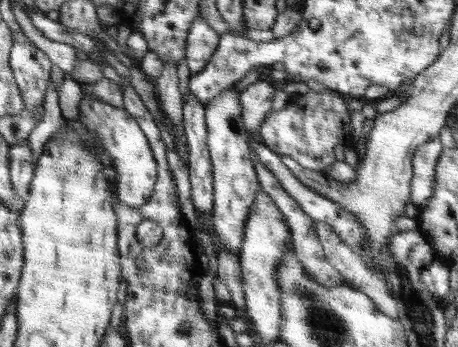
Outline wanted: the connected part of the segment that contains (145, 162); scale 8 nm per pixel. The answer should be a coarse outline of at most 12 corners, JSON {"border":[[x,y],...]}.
{"border":[[83,93],[80,122],[114,162],[115,202],[149,201],[157,166],[125,111]]}

